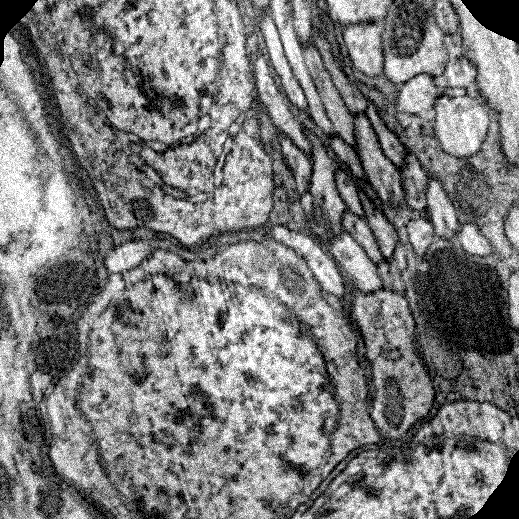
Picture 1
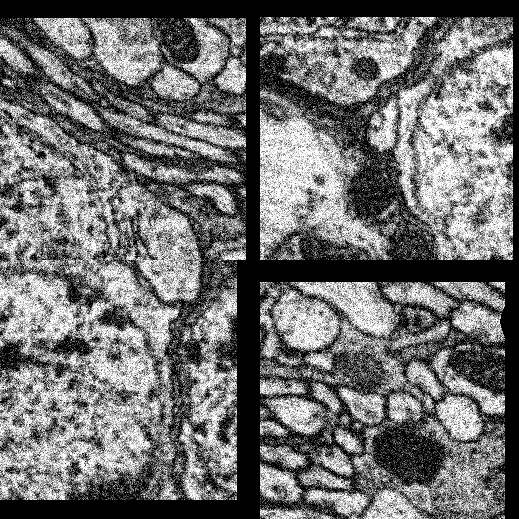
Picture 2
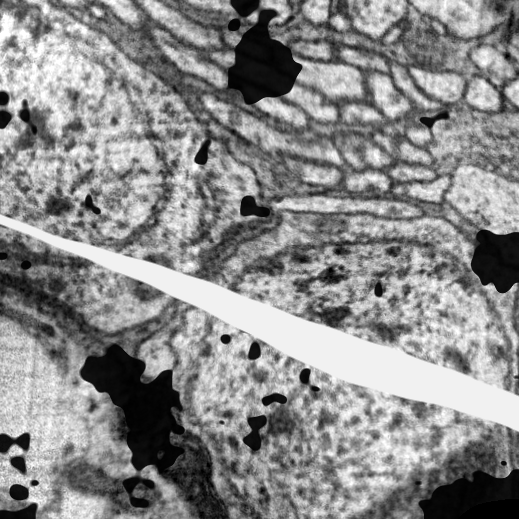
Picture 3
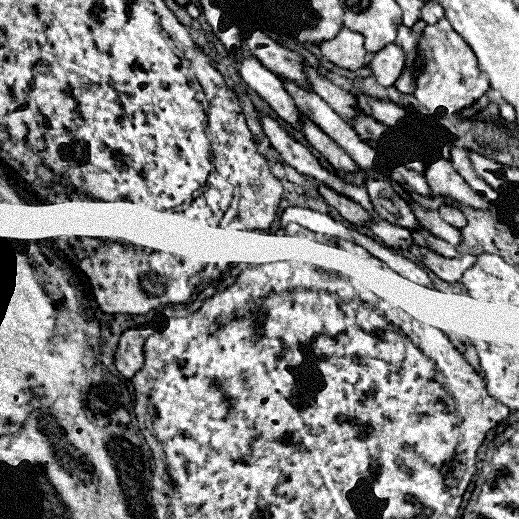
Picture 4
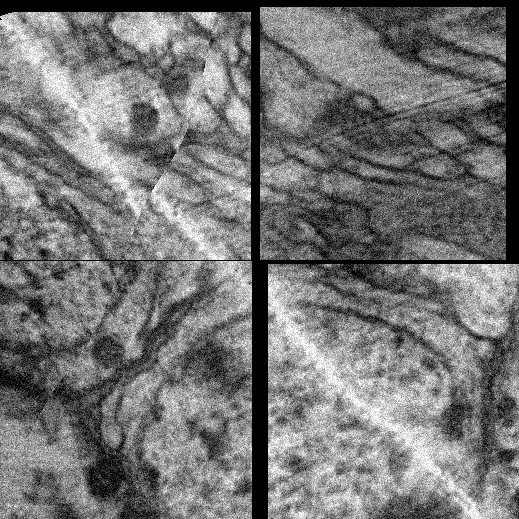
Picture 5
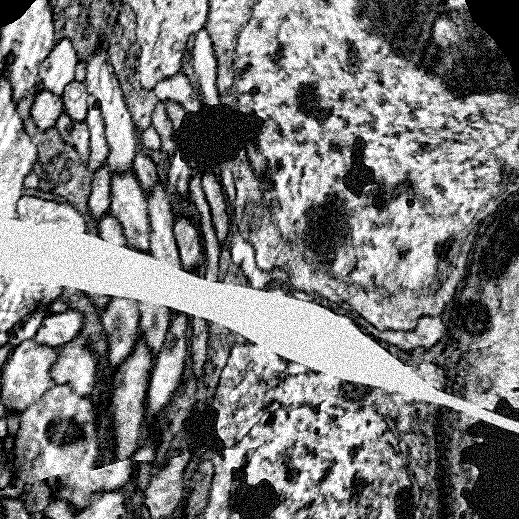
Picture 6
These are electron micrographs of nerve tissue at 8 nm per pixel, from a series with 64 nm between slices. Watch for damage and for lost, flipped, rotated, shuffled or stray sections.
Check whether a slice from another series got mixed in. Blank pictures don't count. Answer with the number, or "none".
none

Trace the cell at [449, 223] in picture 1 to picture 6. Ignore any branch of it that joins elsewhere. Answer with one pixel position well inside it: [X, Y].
[75, 132]

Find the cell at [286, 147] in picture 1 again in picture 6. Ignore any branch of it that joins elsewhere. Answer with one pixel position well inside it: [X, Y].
[212, 184]

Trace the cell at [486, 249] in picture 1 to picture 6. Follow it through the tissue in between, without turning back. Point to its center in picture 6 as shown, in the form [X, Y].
[76, 95]

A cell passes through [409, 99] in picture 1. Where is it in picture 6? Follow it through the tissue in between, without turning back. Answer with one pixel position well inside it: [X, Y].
[57, 328]

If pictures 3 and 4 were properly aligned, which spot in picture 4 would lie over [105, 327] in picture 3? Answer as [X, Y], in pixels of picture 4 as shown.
[108, 300]

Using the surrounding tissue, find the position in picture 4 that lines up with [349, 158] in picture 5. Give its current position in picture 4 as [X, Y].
[471, 167]

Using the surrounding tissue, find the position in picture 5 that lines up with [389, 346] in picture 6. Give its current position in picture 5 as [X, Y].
[106, 389]

